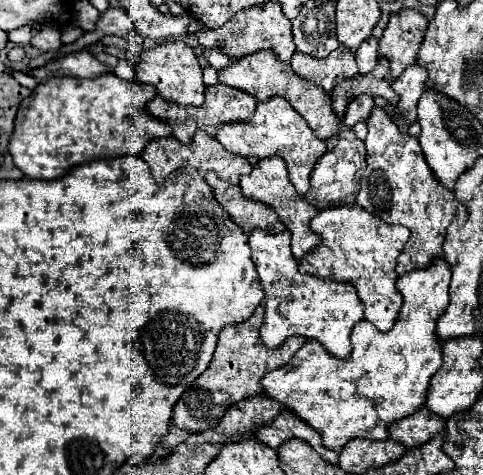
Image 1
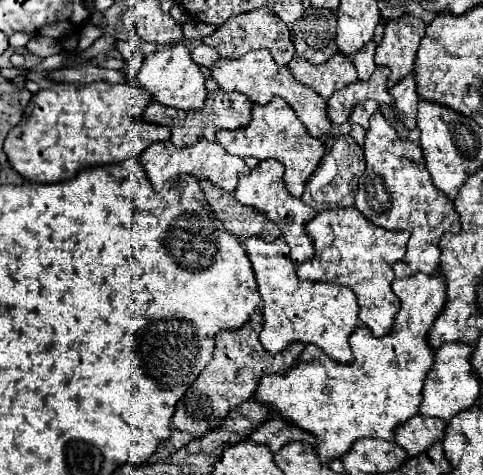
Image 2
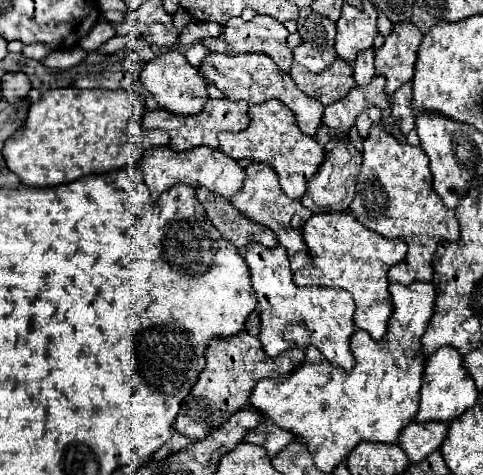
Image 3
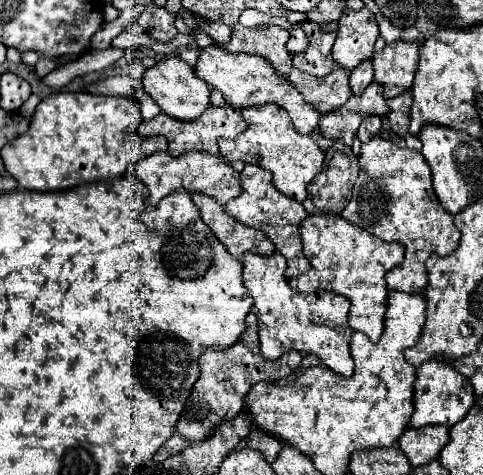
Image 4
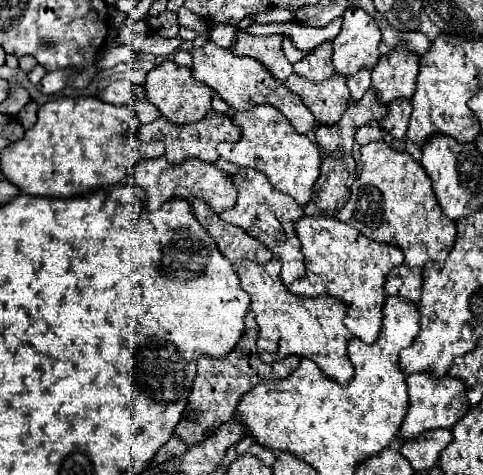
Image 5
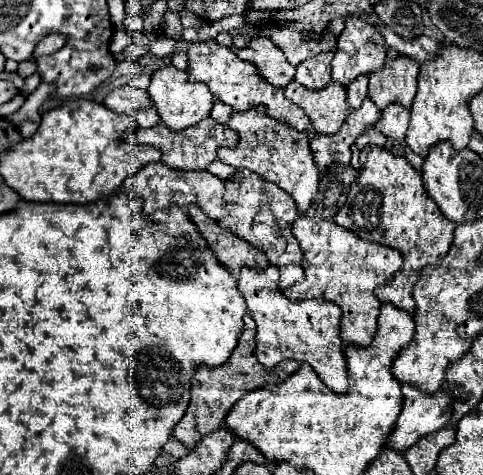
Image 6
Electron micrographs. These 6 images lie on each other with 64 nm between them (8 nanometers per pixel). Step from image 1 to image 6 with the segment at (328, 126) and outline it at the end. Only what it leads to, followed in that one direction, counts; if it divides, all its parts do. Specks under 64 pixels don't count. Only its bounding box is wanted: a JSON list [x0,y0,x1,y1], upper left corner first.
[186,40,310,132]

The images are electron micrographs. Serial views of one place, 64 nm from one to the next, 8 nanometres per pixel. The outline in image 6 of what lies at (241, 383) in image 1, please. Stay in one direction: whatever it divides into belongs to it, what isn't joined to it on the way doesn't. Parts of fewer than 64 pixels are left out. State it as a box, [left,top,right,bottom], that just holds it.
[174,356,298,448]

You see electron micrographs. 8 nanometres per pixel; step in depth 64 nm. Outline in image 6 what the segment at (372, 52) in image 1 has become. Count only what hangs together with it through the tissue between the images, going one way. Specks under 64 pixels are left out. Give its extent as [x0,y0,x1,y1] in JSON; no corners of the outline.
[348,76,368,110]

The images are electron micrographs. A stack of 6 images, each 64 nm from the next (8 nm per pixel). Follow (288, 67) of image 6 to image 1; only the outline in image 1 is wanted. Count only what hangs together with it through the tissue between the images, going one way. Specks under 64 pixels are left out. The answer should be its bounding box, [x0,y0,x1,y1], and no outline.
[196,2,296,62]

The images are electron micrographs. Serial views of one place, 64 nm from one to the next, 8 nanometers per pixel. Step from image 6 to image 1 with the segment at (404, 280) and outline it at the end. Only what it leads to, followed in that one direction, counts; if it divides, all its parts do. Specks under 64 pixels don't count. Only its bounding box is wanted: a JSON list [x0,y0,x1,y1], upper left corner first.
[356,106,466,276]

